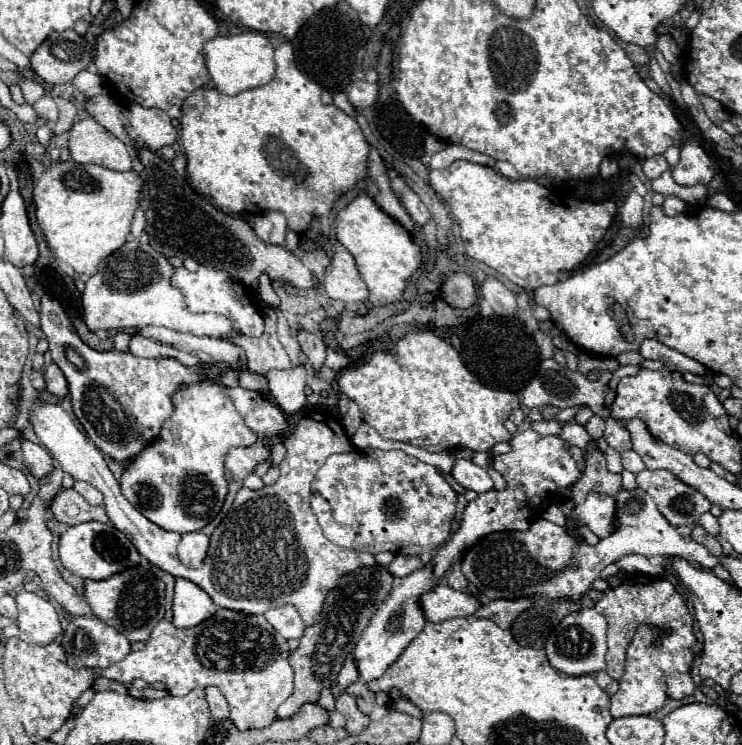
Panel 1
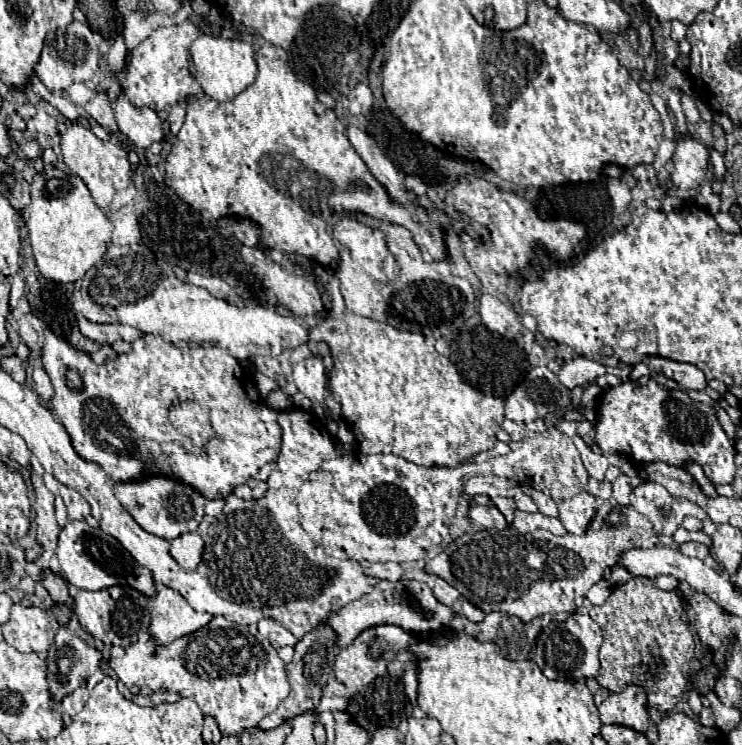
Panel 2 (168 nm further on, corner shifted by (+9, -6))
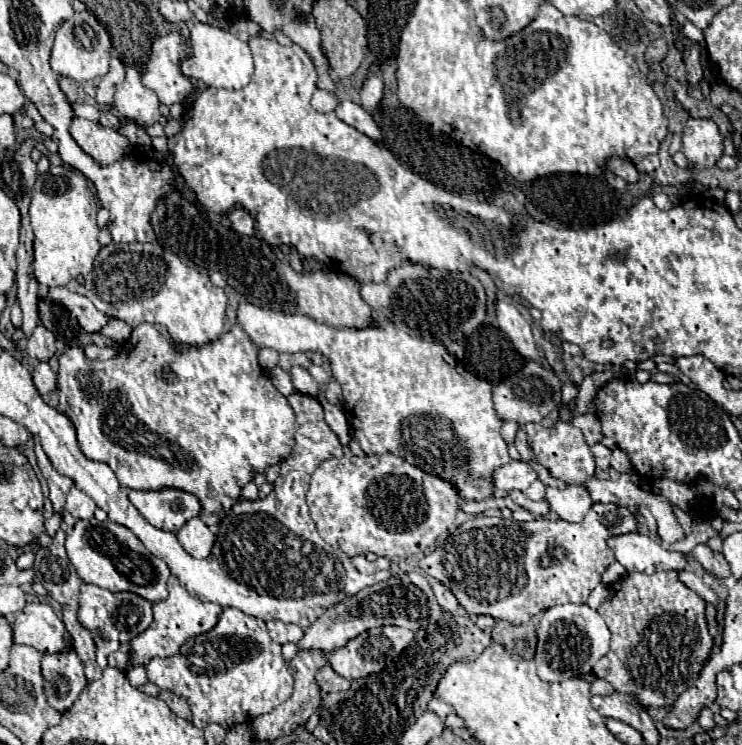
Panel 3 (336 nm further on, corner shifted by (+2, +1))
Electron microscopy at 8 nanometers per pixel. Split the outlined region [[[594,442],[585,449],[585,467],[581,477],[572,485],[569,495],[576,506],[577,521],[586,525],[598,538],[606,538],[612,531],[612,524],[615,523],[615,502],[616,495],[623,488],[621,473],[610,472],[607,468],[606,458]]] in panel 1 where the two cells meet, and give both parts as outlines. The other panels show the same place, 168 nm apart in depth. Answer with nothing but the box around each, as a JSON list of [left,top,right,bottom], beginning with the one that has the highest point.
[[569,442,623,505],[576,491,615,538]]

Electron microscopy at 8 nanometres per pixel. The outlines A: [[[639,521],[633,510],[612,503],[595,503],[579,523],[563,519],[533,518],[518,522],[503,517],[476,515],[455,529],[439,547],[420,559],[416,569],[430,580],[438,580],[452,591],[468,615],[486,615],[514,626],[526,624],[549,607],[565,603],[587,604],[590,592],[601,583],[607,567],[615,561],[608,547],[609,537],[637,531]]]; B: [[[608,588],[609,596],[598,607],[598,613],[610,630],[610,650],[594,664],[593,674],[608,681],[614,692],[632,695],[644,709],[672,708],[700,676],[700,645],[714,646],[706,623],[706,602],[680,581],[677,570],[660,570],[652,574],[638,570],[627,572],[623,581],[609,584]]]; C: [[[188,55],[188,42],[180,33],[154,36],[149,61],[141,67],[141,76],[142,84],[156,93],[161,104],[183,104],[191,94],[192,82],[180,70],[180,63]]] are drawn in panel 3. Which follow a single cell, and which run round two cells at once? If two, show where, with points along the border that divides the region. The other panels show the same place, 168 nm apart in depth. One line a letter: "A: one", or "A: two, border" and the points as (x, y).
A: one
B: one
C: one

